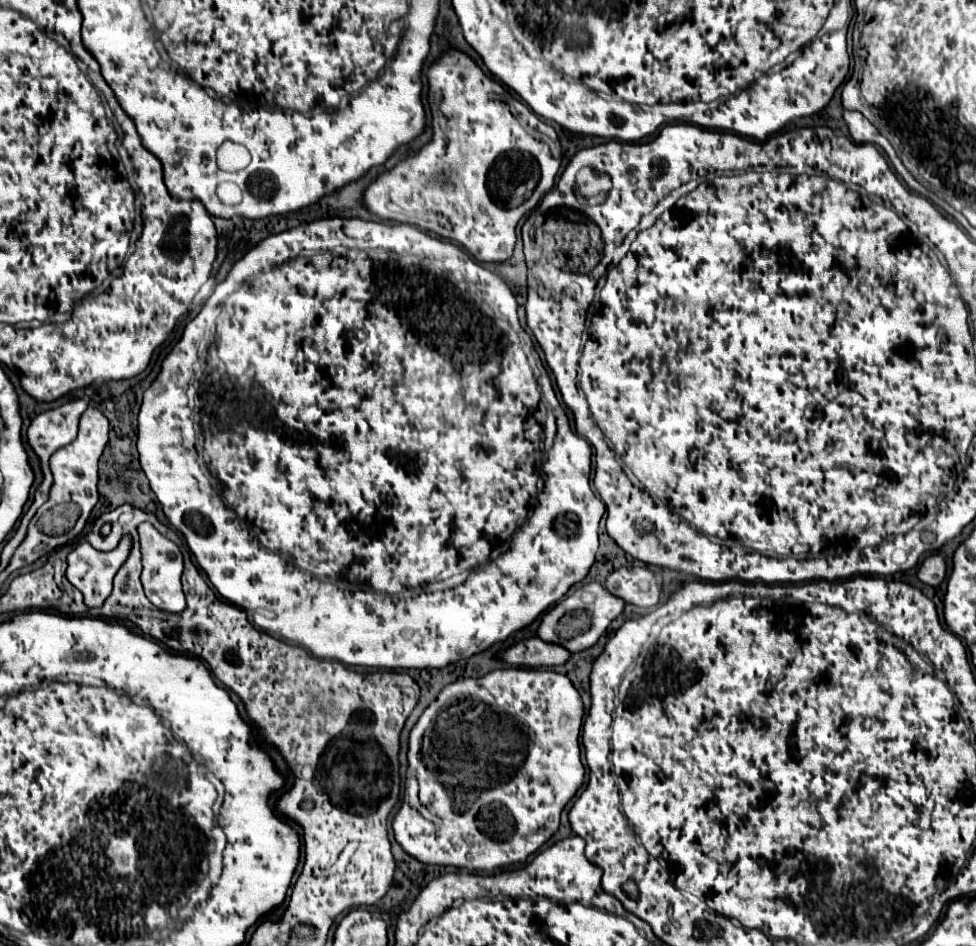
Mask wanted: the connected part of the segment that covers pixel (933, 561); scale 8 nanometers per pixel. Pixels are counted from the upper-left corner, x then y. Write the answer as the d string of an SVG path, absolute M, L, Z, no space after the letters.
M931 554L923 560L917 576L921 582L929 584L929 586L939 586L945 578L945 572L947 572L947 566L945 566L945 560L941 554Z

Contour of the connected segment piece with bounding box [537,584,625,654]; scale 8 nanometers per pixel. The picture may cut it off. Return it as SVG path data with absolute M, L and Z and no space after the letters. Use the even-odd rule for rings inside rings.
M585 584L573 596L565 598L549 612L545 612L537 628L537 638L541 638L543 642L563 646L571 654L587 650L603 636L607 626L623 612L623 606L625 604L619 598L613 598L601 584Z

